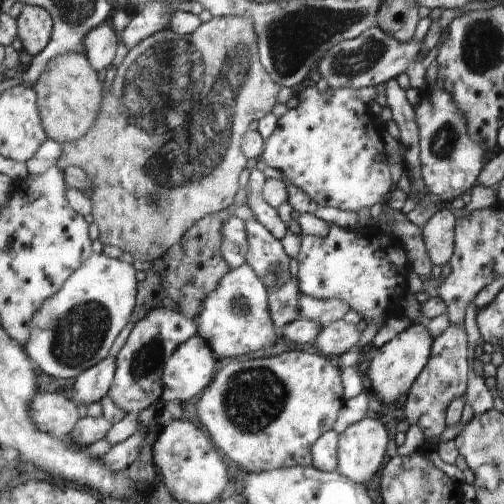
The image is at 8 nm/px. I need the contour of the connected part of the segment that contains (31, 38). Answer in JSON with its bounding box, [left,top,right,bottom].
[17,5,55,57]

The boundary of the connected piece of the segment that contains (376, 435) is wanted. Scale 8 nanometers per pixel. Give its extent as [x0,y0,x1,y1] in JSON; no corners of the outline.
[336,416,388,484]

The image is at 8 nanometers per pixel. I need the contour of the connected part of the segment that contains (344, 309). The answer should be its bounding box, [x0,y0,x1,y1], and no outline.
[298,293,350,326]

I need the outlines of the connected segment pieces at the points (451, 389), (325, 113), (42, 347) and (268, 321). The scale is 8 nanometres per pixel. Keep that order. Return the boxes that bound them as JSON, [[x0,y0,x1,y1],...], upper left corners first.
[[404,324,468,438],[261,86,392,212],[27,251,140,379],[197,263,278,358]]

